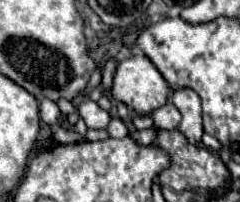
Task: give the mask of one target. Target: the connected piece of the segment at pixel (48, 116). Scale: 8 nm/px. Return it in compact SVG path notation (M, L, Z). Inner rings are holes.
M43 99L41 105L39 105L39 115L41 119L47 123L47 125L55 125L59 119L61 119L61 111L57 107L55 101L51 99Z

